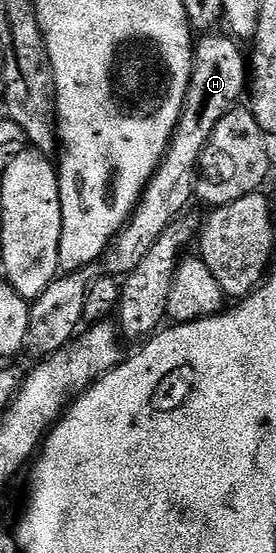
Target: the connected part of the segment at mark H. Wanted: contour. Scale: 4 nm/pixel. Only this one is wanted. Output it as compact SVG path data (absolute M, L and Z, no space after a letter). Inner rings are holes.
M204 34L200 38L203 40L200 43L198 40L194 44L195 68L191 70L191 88L183 106L183 116L179 119L175 136L171 138L171 144L167 146L167 151L163 154L162 161L159 162L159 168L156 169L155 176L147 183L147 188L143 191L143 196L139 199L139 203L131 215L131 220L115 236L115 240L108 247L107 254L103 256L101 262L92 263L90 267L85 267L81 271L68 271L60 274L51 282L49 289L45 289L45 293L41 293L41 297L37 297L30 304L31 312L29 313L26 350L39 355L35 357L46 357L57 353L62 347L66 347L72 339L76 338L77 332L83 323L85 293L89 293L93 280L98 279L102 274L112 277L125 277L129 273L133 273L133 269L137 269L137 265L141 265L141 260L147 256L149 249L153 249L155 242L161 238L161 233L165 233L165 229L169 229L169 225L173 225L176 219L186 212L183 210L190 205L191 199L193 203L196 198L195 181L199 177L199 154L207 147L209 137L213 137L213 129L217 129L221 117L225 117L225 113L229 113L237 106L242 100L239 98L242 95L244 98L249 87L249 63L245 58L245 51L239 48L242 46L230 34L219 34Z

